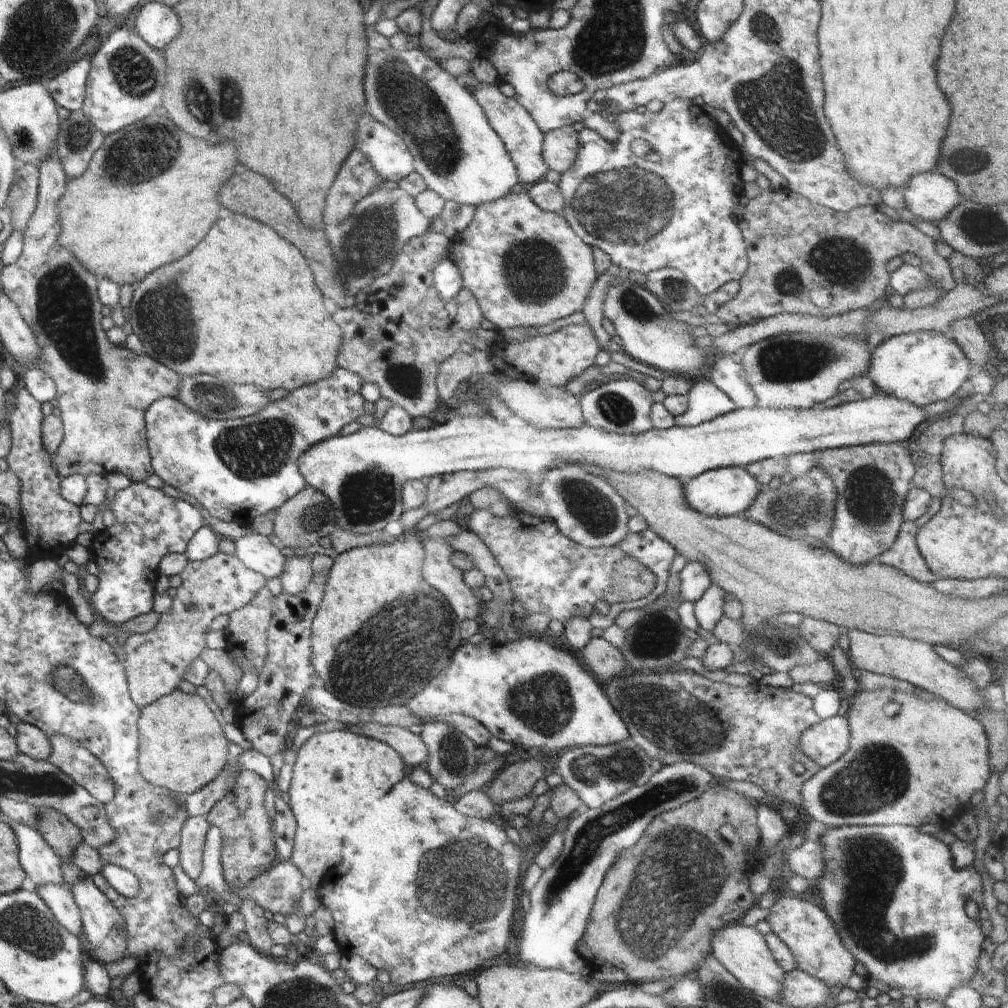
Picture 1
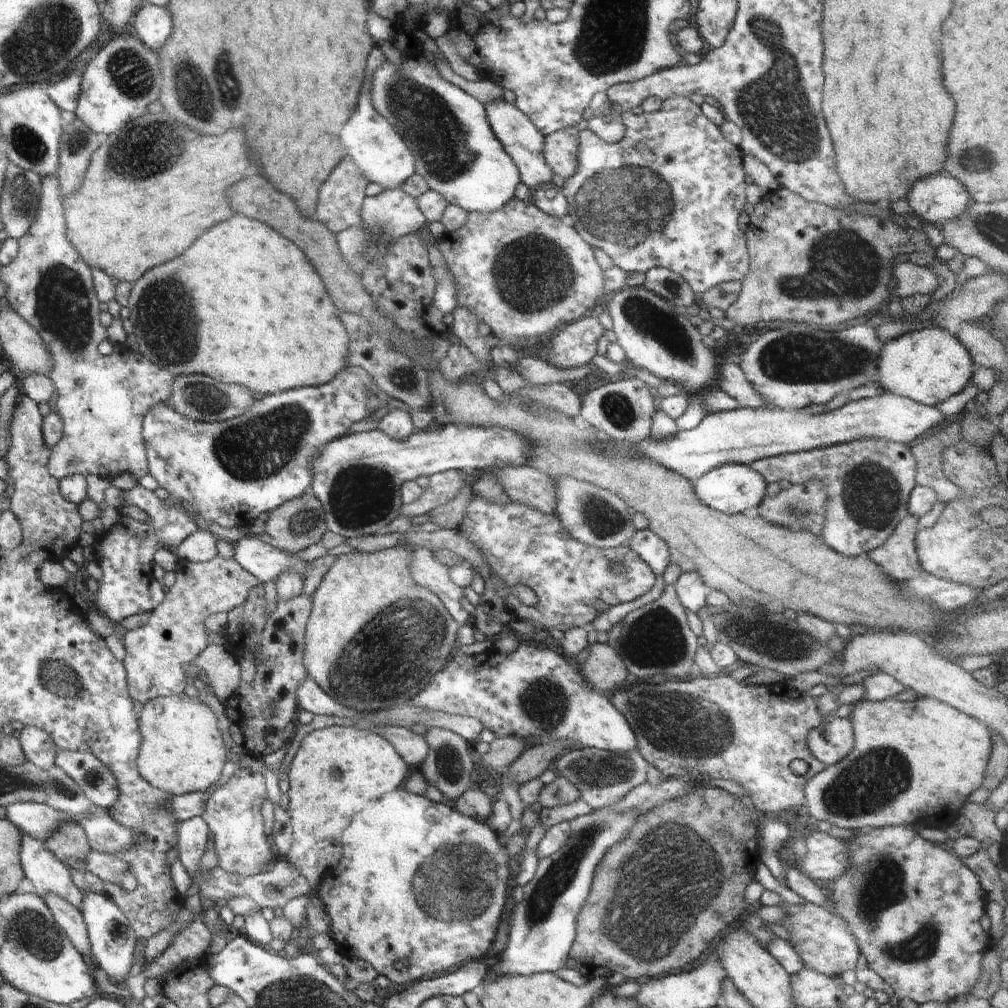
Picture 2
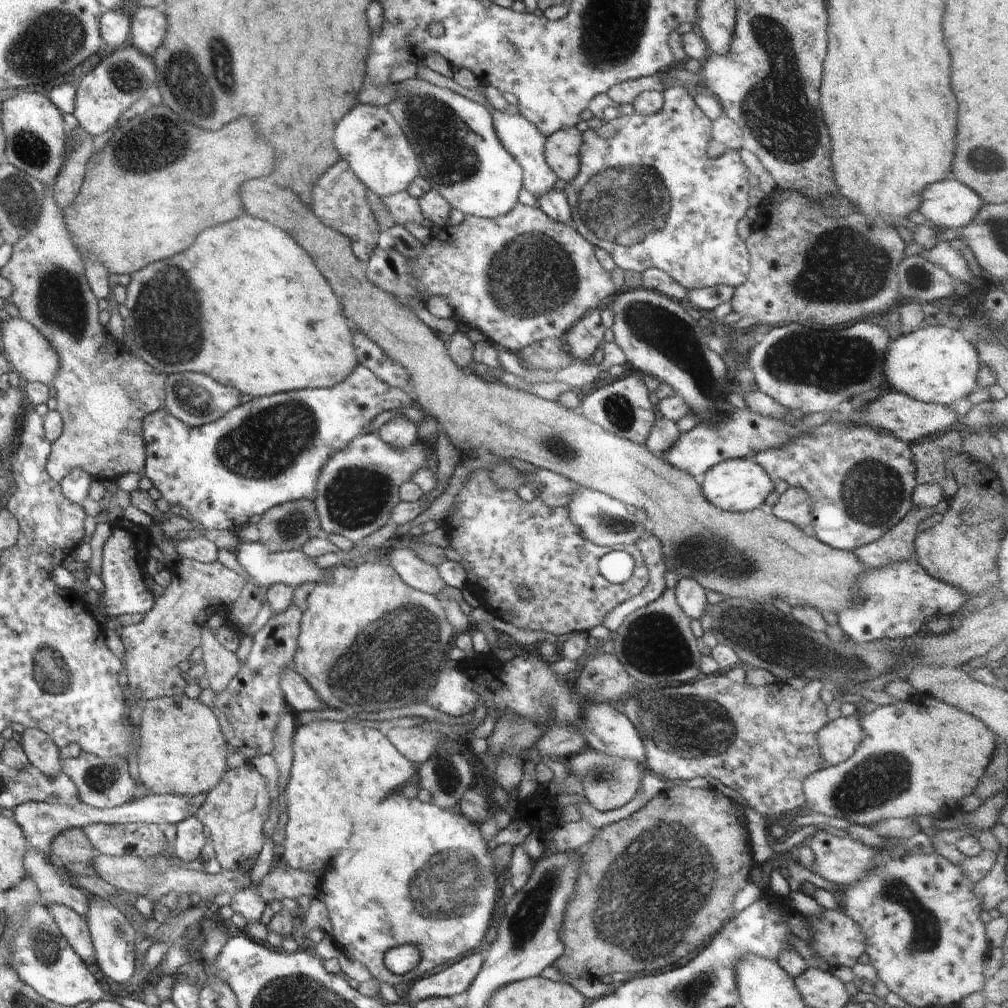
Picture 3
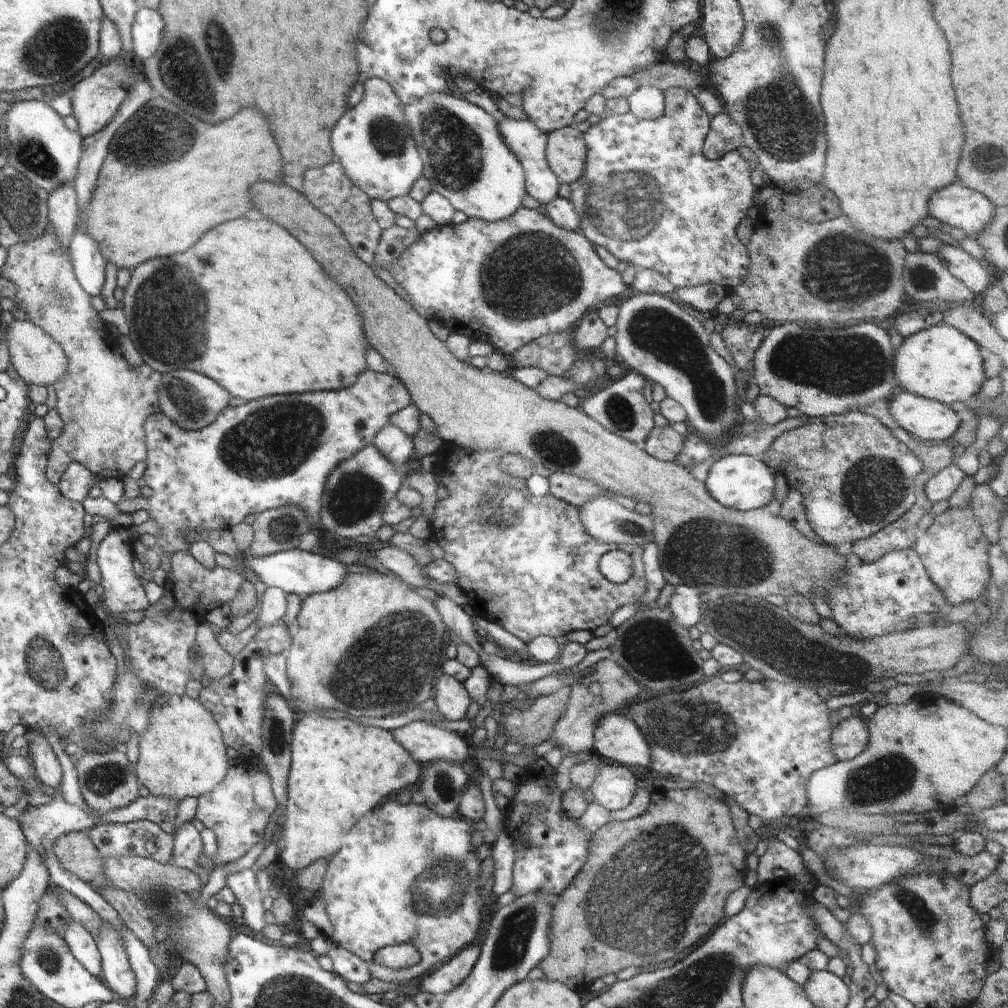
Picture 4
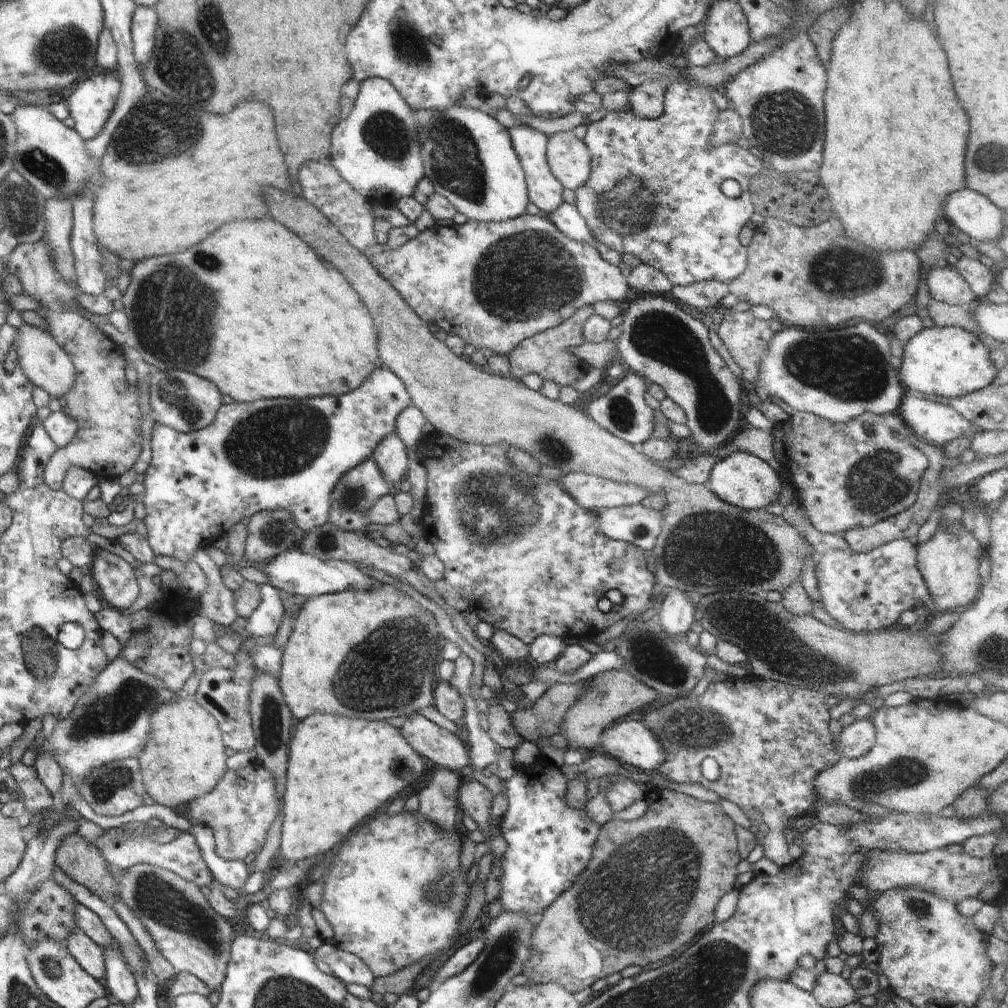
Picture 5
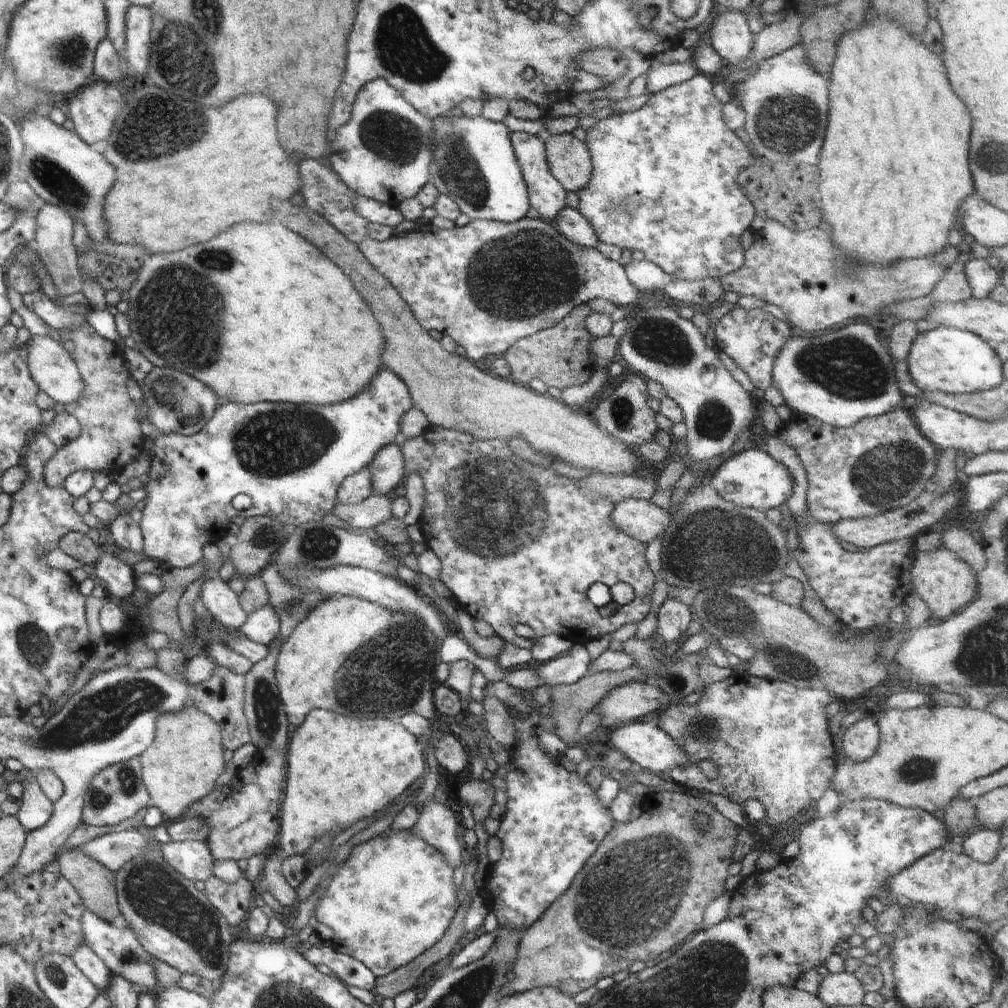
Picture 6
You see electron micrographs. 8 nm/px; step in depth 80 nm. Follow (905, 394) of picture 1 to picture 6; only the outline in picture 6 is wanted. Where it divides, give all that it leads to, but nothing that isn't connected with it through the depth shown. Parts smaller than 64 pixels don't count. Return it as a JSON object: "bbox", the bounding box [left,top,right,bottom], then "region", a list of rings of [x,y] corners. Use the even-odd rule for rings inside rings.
{"bbox":[908,326,1004,394],"region":[[[939,326],[917,336],[908,354],[910,378],[918,388],[949,394],[988,392],[1004,380],[1004,356],[996,353],[980,336],[958,328]]]}

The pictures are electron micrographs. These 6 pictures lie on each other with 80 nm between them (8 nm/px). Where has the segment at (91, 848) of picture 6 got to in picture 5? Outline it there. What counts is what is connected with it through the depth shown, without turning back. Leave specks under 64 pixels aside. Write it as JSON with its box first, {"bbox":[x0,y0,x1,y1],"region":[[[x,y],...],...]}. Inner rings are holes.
{"bbox":[96,832,213,887],"region":[[[183,832],[178,838],[168,843],[158,843],[152,838],[148,838],[148,836],[140,836],[138,834],[138,836],[132,836],[132,838],[118,840],[118,842],[108,840],[106,844],[102,844],[96,850],[100,852],[100,856],[108,863],[110,869],[122,870],[122,868],[128,869],[131,865],[136,865],[137,863],[147,863],[172,871],[180,878],[184,878],[184,880],[188,880],[198,887],[208,887],[213,880],[212,874],[206,862],[204,862],[204,856],[202,856],[202,850],[200,850],[196,838],[188,832]]]}

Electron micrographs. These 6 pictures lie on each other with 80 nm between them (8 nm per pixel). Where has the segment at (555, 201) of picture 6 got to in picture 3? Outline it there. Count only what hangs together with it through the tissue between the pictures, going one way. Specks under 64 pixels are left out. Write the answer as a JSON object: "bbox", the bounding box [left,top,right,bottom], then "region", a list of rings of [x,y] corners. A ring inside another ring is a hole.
{"bbox":[491,110,557,198],"region":[[[494,110],[491,116],[500,143],[506,148],[508,154],[515,158],[522,170],[523,188],[536,198],[542,196],[544,192],[550,192],[556,184],[557,177],[545,160],[544,152],[547,138],[519,113],[508,114],[508,112]]]}

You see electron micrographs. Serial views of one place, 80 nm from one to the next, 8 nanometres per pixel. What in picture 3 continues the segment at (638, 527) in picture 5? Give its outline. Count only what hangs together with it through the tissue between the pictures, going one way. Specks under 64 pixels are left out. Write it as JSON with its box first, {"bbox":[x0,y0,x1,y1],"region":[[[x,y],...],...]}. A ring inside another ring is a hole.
{"bbox":[567,485,649,550],"region":[[[584,485],[580,486],[580,490],[572,496],[572,502],[568,502],[567,508],[572,522],[576,524],[576,528],[580,528],[580,534],[586,540],[611,550],[624,545],[636,544],[636,540],[649,526],[638,522],[620,500]]]}

